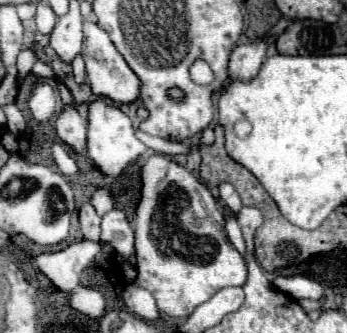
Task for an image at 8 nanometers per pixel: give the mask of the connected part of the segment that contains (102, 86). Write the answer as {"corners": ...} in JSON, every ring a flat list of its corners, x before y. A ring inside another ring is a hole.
{"corners":[[85,22,85,66,87,66,87,80,95,96,109,98,115,104,129,104,135,102,141,94,141,80,139,76,127,66,125,58,115,50,109,34,99,28,95,22]]}

